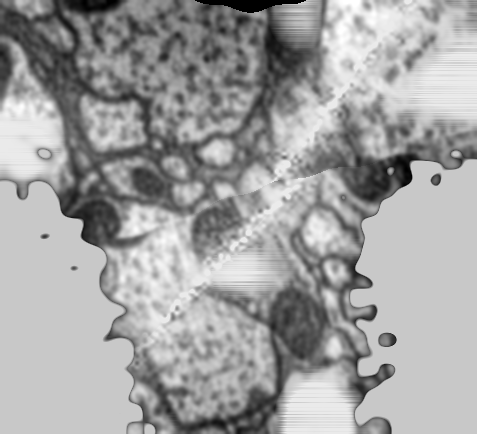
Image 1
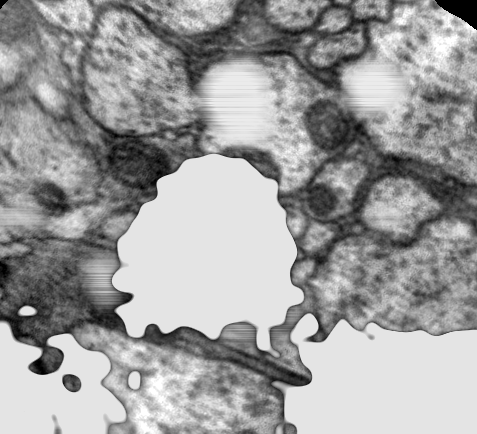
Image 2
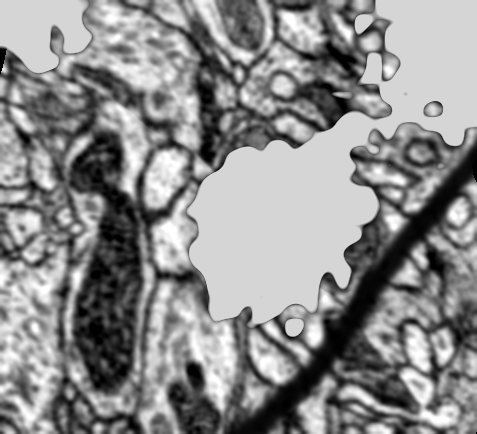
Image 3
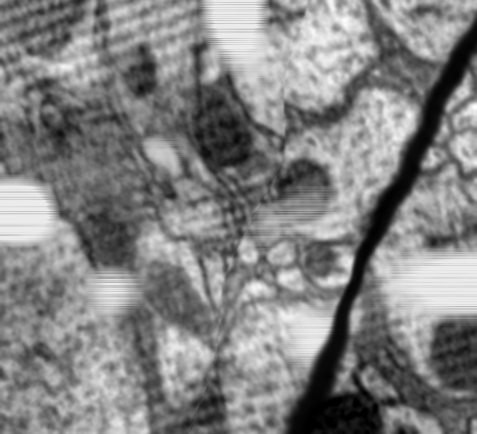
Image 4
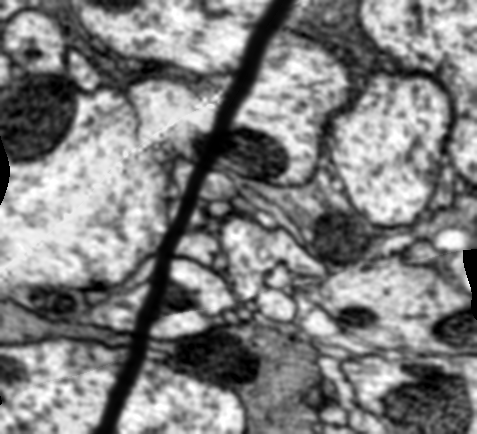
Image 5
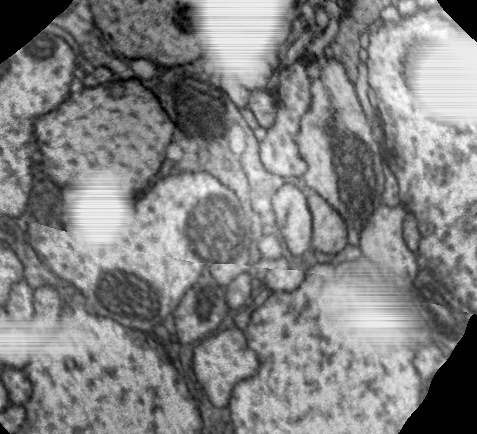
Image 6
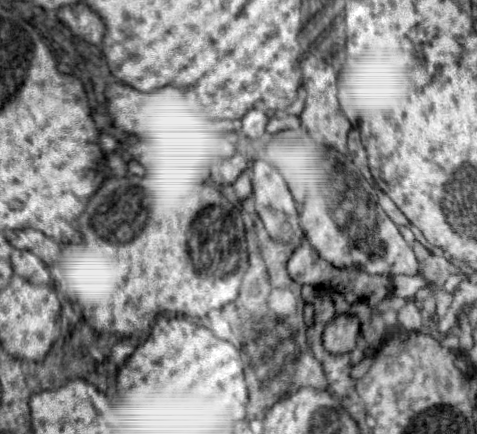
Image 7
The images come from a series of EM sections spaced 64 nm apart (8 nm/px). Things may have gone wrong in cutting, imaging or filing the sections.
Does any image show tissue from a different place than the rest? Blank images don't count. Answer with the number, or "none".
3

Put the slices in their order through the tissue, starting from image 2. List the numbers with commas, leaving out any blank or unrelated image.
2, 5, 4, 1, 6, 7

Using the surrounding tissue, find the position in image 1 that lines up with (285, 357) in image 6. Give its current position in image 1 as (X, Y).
(167, 91)

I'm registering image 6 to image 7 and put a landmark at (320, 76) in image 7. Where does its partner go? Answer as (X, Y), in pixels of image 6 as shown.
(398, 267)

